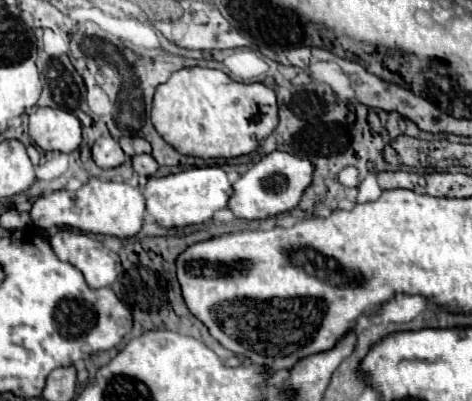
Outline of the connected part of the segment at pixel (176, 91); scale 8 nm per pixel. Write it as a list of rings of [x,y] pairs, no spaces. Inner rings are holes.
[[[185,67],[161,83],[153,97],[151,121],[157,133],[179,153],[217,159],[239,157],[257,149],[279,123],[275,91],[263,83],[237,83],[219,69]]]

